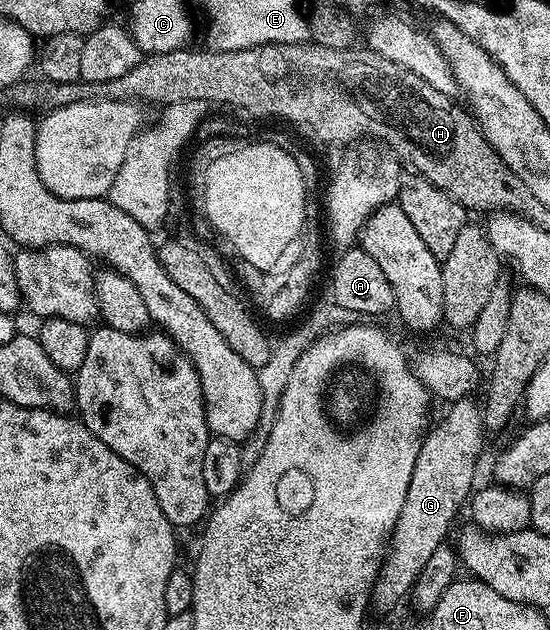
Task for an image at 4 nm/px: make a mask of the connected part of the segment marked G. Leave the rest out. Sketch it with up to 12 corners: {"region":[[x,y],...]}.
{"region":[[453,401],[422,436],[416,470],[370,592],[411,595],[472,495],[488,433]]}

